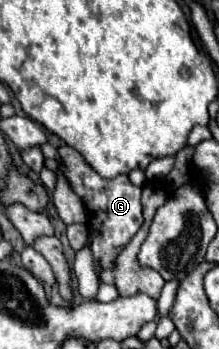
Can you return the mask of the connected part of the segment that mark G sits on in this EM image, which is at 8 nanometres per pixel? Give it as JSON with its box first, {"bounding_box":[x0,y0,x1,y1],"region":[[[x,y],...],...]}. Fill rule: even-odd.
{"bounding_box":[59,146,143,272],"region":[[[61,146],[59,154],[63,158],[63,172],[65,172],[73,192],[83,200],[83,204],[91,216],[91,220],[89,220],[91,230],[99,232],[97,236],[93,236],[89,240],[89,246],[95,254],[97,272],[99,272],[101,268],[109,268],[113,264],[113,260],[119,254],[119,250],[123,248],[123,244],[127,244],[127,240],[131,240],[135,236],[135,232],[141,228],[141,224],[143,224],[141,188],[133,186],[125,174],[119,174],[109,180],[99,176],[85,162],[85,158],[77,150],[73,150],[71,146]]]}

